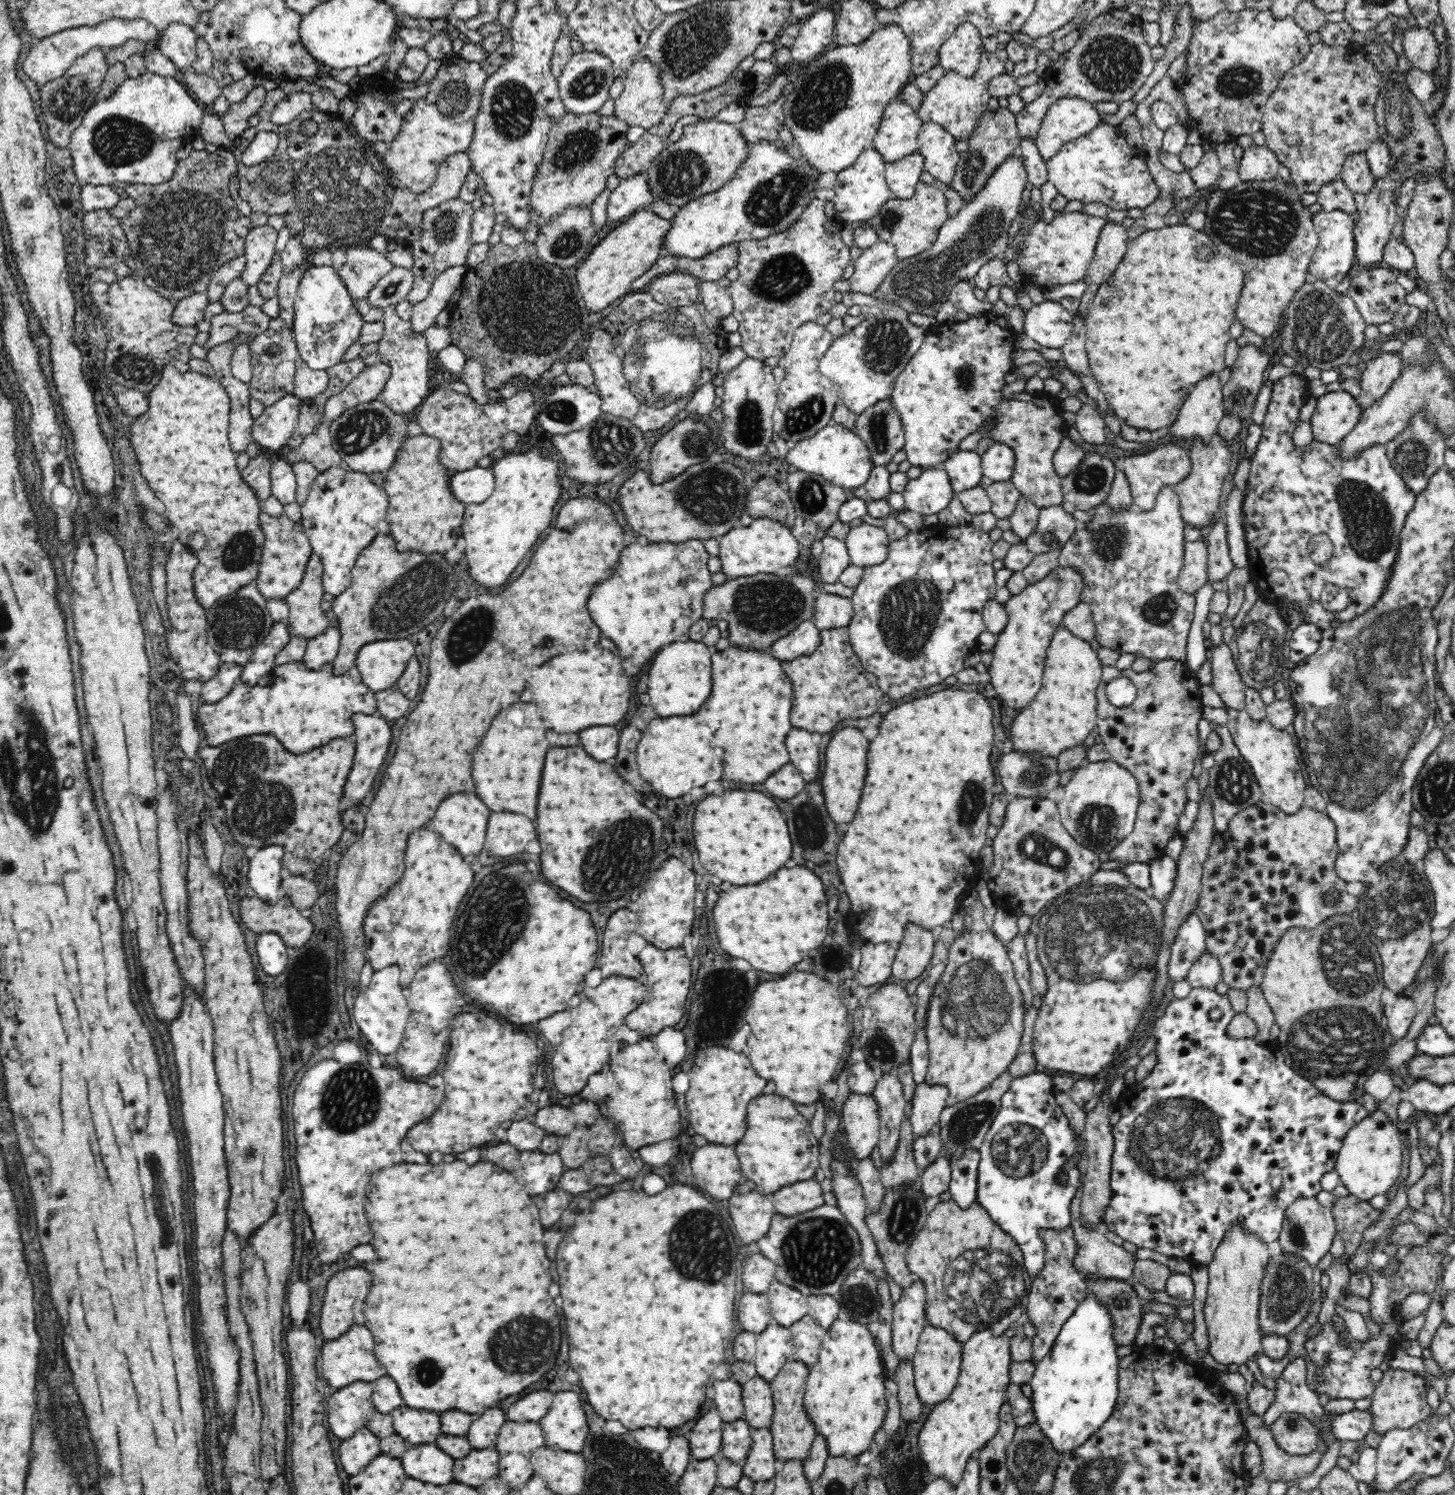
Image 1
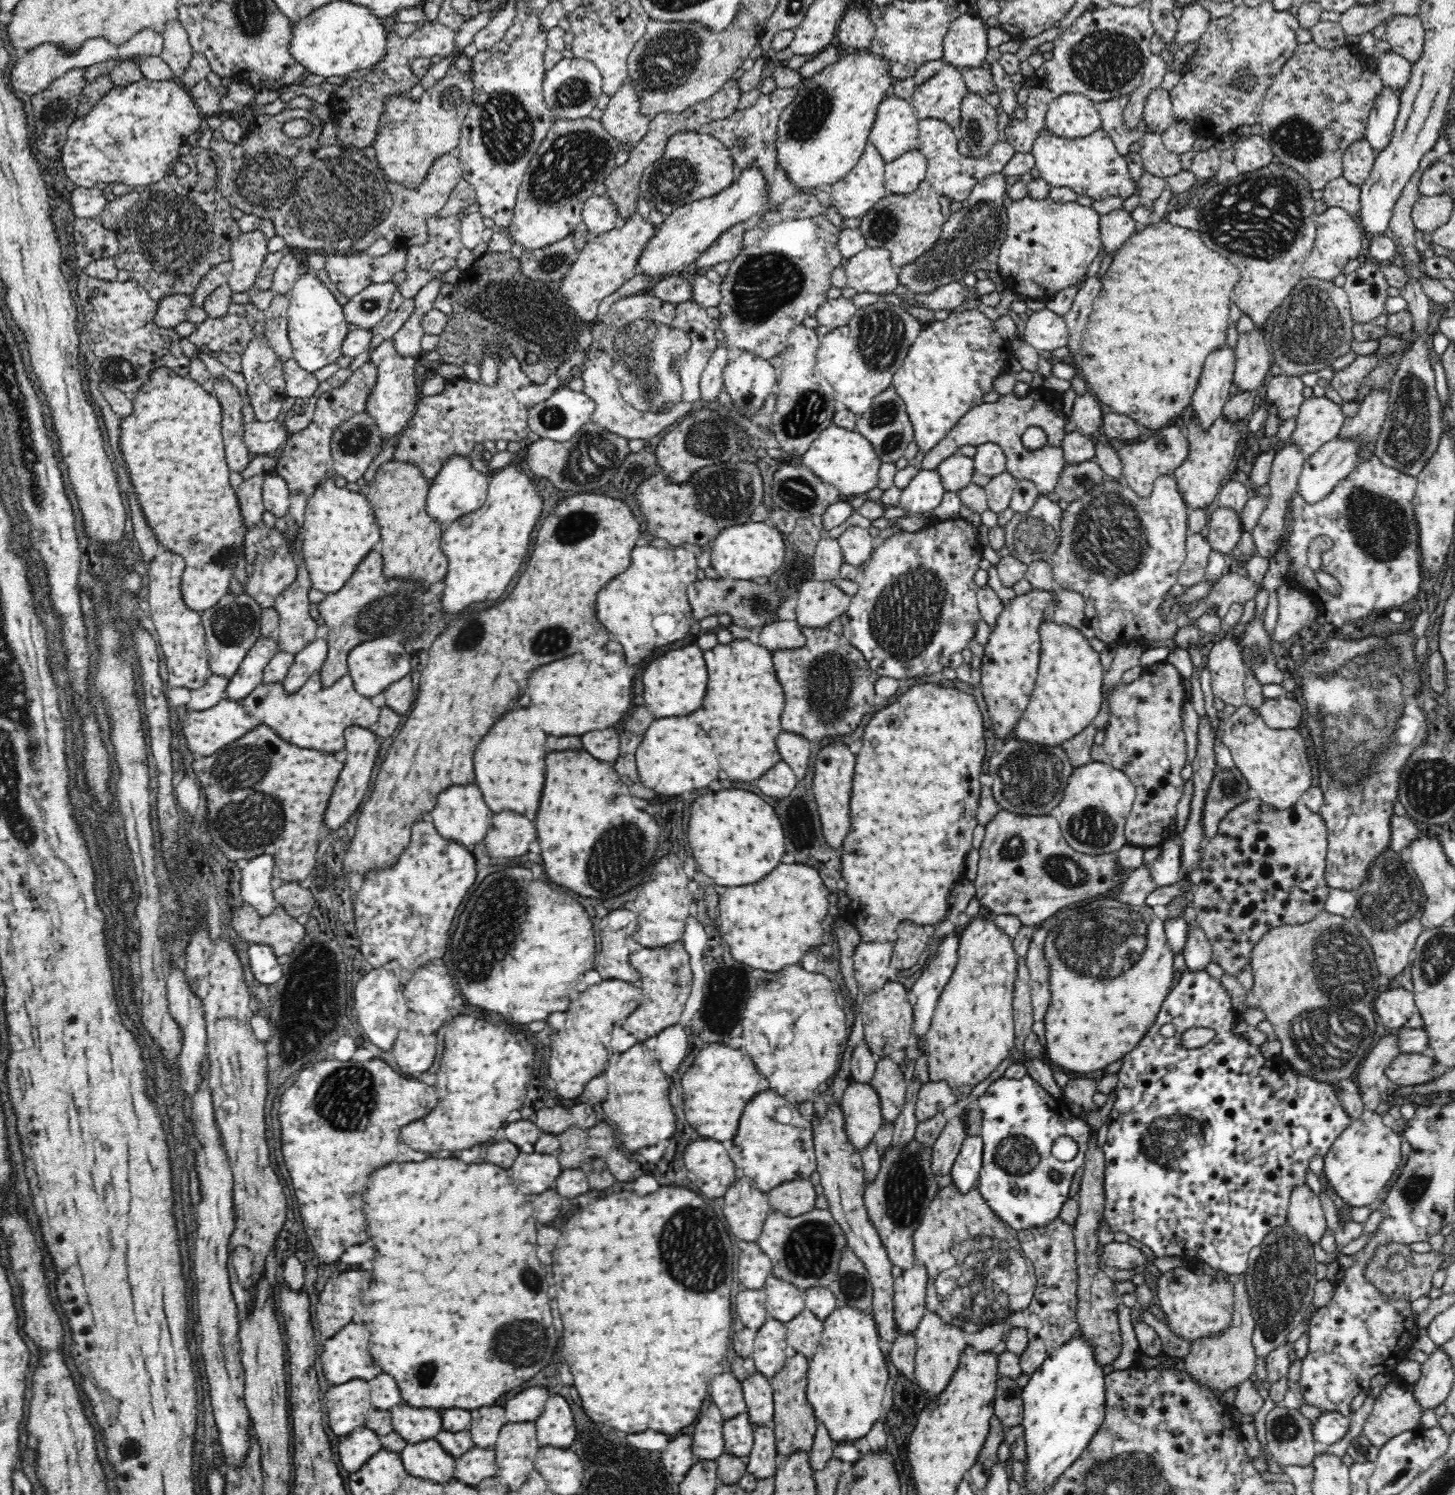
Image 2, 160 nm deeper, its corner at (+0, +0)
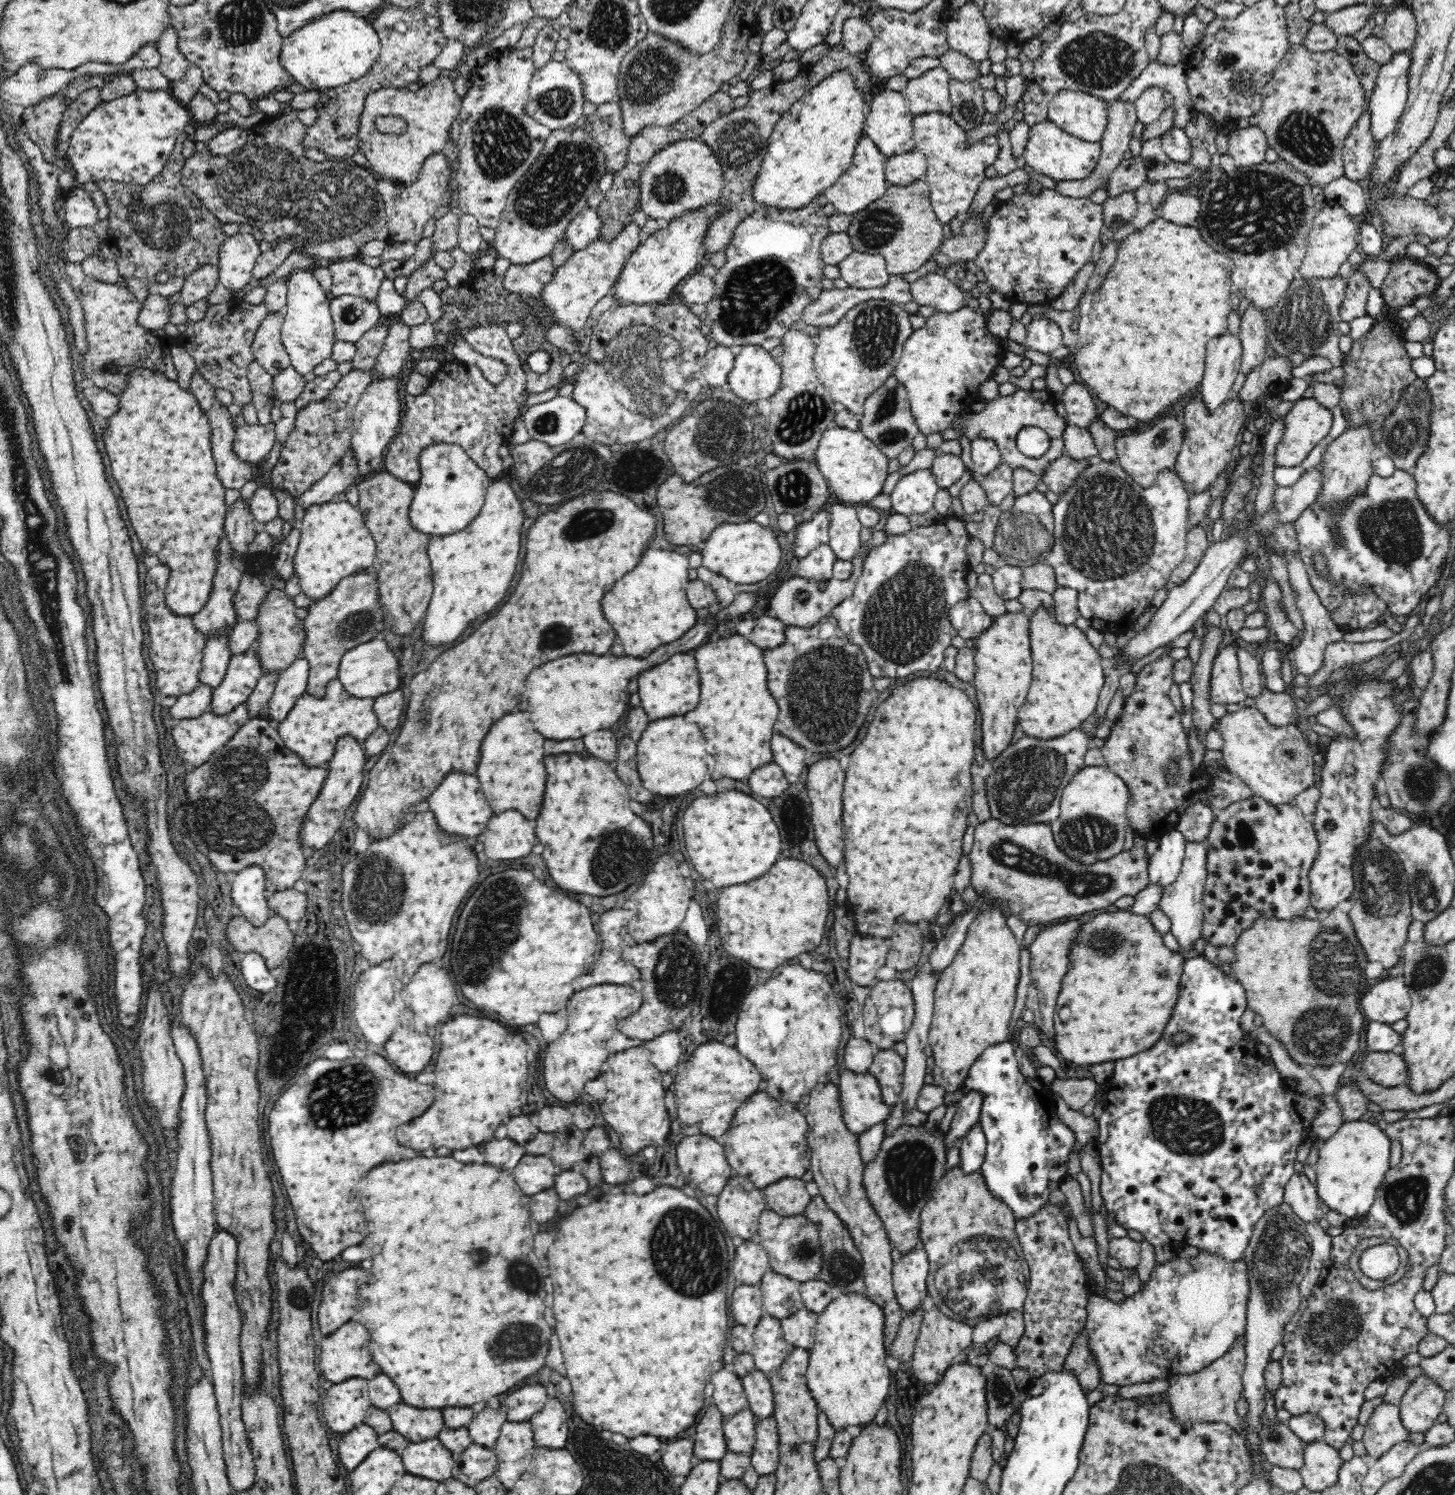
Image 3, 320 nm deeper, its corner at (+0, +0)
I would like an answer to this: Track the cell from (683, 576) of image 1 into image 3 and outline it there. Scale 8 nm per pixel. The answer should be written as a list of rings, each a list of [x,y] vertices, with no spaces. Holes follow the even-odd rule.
[[[648,548],[630,574],[620,578],[606,598],[602,610],[606,620],[618,632],[624,652],[634,658],[646,658],[658,646],[682,638],[699,620],[695,608],[686,600],[688,556],[675,551]]]

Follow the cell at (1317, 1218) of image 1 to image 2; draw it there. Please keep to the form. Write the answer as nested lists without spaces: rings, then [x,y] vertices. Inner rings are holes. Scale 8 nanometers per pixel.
[[[1307,1184],[1296,1186],[1289,1198],[1287,1222],[1291,1222],[1294,1230],[1314,1242],[1320,1241],[1322,1234],[1326,1232],[1326,1219],[1318,1194]]]

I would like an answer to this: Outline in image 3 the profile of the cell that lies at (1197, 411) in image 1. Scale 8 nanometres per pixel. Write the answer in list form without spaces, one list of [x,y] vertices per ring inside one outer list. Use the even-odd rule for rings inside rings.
[[[1230,332],[1208,342],[1205,372],[1199,393],[1208,410],[1215,410],[1229,401],[1230,390],[1241,372],[1242,354],[1239,336]]]

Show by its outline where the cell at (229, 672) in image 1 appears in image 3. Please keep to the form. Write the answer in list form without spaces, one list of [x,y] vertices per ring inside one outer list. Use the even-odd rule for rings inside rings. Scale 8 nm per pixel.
[[[199,684],[190,694],[181,694],[173,706],[168,708],[170,718],[174,722],[180,719],[198,718],[208,712],[212,700],[212,687]]]

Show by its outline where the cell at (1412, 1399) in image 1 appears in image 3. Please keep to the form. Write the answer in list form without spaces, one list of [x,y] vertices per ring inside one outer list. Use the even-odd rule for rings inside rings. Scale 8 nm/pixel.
[[[1383,1402],[1376,1407],[1365,1424],[1361,1442],[1368,1453],[1369,1461],[1373,1461],[1408,1438],[1409,1433],[1400,1421],[1398,1405]]]

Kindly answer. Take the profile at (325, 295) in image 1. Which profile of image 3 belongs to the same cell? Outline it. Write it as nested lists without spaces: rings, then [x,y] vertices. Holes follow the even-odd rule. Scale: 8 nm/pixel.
[[[307,270],[294,271],[287,278],[287,306],[282,323],[281,339],[290,357],[291,367],[301,376],[312,372],[315,366],[331,358],[335,344],[334,325],[327,293],[322,289],[314,273]]]

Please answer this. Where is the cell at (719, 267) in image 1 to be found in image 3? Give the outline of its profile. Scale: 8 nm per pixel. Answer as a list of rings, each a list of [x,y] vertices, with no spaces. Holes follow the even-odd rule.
[[[842,43],[830,46],[828,54],[818,59],[814,64],[803,64],[798,74],[790,80],[774,80],[770,87],[758,91],[751,91],[748,94],[748,102],[742,108],[732,110],[732,112],[722,115],[714,122],[711,122],[704,130],[700,141],[713,150],[714,157],[723,172],[723,188],[721,198],[718,200],[719,209],[714,220],[708,226],[708,232],[704,238],[707,255],[725,250],[734,236],[734,230],[740,222],[746,220],[757,207],[752,199],[752,186],[754,178],[760,170],[760,164],[764,160],[769,146],[770,136],[774,125],[780,117],[810,89],[814,88],[821,80],[828,78],[831,74],[848,71],[852,75],[852,83],[856,89],[862,91],[862,95],[868,96],[872,81],[871,74],[866,69],[863,56],[848,52]]]

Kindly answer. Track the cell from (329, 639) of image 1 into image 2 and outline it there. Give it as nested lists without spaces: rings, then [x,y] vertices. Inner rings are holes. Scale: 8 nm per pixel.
[[[314,639],[306,648],[294,655],[294,662],[282,680],[286,695],[294,694],[315,672],[319,672],[326,660],[326,641]]]

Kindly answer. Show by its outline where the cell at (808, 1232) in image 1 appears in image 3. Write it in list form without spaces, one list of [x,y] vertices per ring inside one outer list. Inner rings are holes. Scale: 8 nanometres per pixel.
[[[765,1208],[760,1215],[758,1232],[751,1241],[757,1242],[769,1256],[770,1270],[783,1274],[793,1281],[806,1282],[816,1279],[820,1274],[822,1264],[822,1250],[818,1249],[818,1226],[808,1221],[802,1213],[783,1217],[770,1208]]]

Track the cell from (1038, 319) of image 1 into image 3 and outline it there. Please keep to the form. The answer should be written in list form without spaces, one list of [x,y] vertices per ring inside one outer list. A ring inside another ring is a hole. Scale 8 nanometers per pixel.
[[[1046,316],[1039,320],[1032,319],[1027,326],[1025,346],[1028,349],[1051,356],[1063,345],[1063,335],[1060,327]]]

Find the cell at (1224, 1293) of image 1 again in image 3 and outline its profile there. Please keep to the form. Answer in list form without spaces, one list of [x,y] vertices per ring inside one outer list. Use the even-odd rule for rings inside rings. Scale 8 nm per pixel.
[[[1245,1340],[1236,1342],[1236,1346],[1224,1354],[1206,1369],[1192,1376],[1178,1376],[1169,1380],[1165,1392],[1166,1403],[1172,1411],[1172,1419],[1183,1430],[1198,1423],[1224,1423],[1231,1426],[1236,1433],[1242,1434],[1244,1425],[1242,1417],[1236,1413],[1236,1405],[1242,1392],[1242,1376],[1245,1372]]]

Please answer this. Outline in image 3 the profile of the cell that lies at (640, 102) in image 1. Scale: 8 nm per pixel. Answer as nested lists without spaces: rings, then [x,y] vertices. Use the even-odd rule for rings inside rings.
[[[619,101],[597,106],[595,112],[586,118],[583,128],[591,138],[598,142],[598,149],[602,148],[604,174],[616,174],[626,164],[626,152],[631,144],[631,138],[628,138],[622,129],[622,111],[620,111]]]

